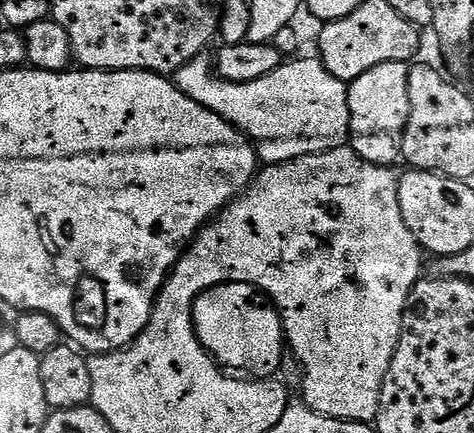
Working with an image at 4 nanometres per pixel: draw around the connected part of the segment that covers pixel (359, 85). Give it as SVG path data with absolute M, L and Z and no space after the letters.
M405 61L381 63L381 67L373 67L373 71L365 71L347 86L349 95L349 127L351 136L349 148L362 159L374 165L394 166L403 156L403 136L409 123L409 71L411 65Z

